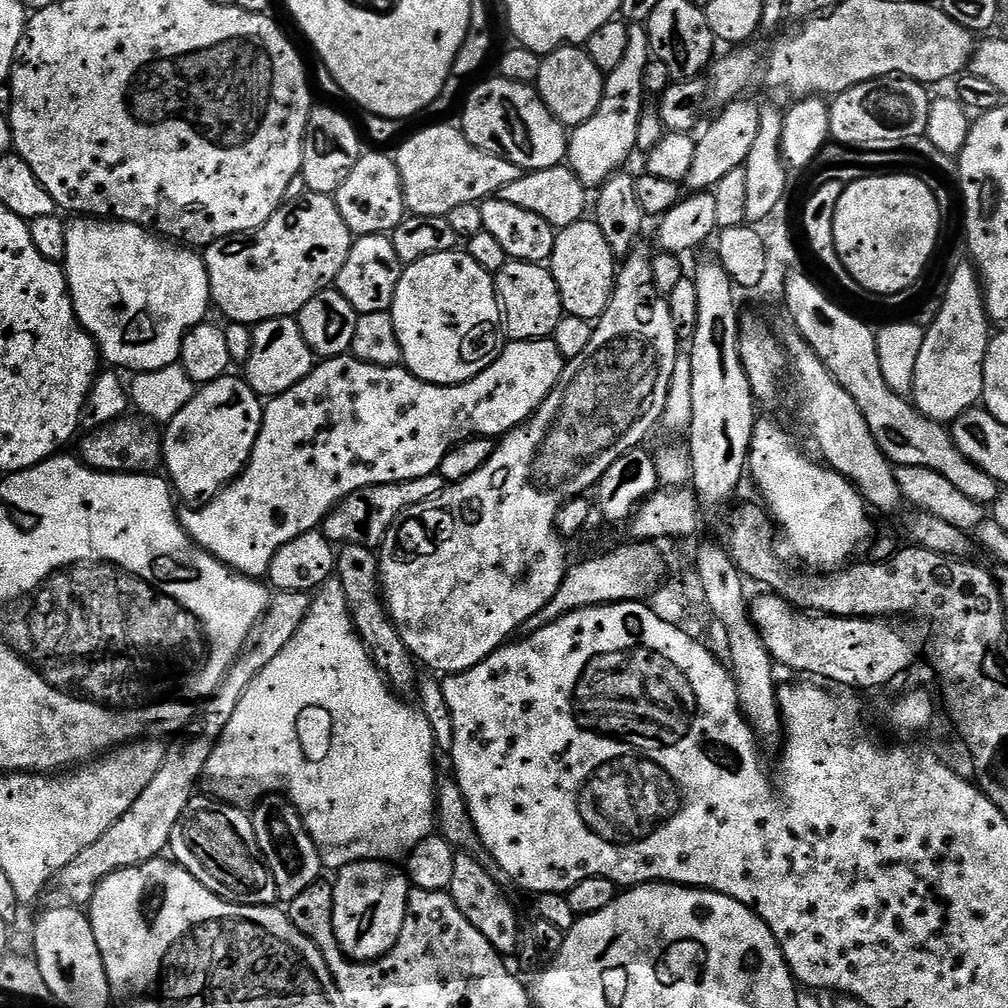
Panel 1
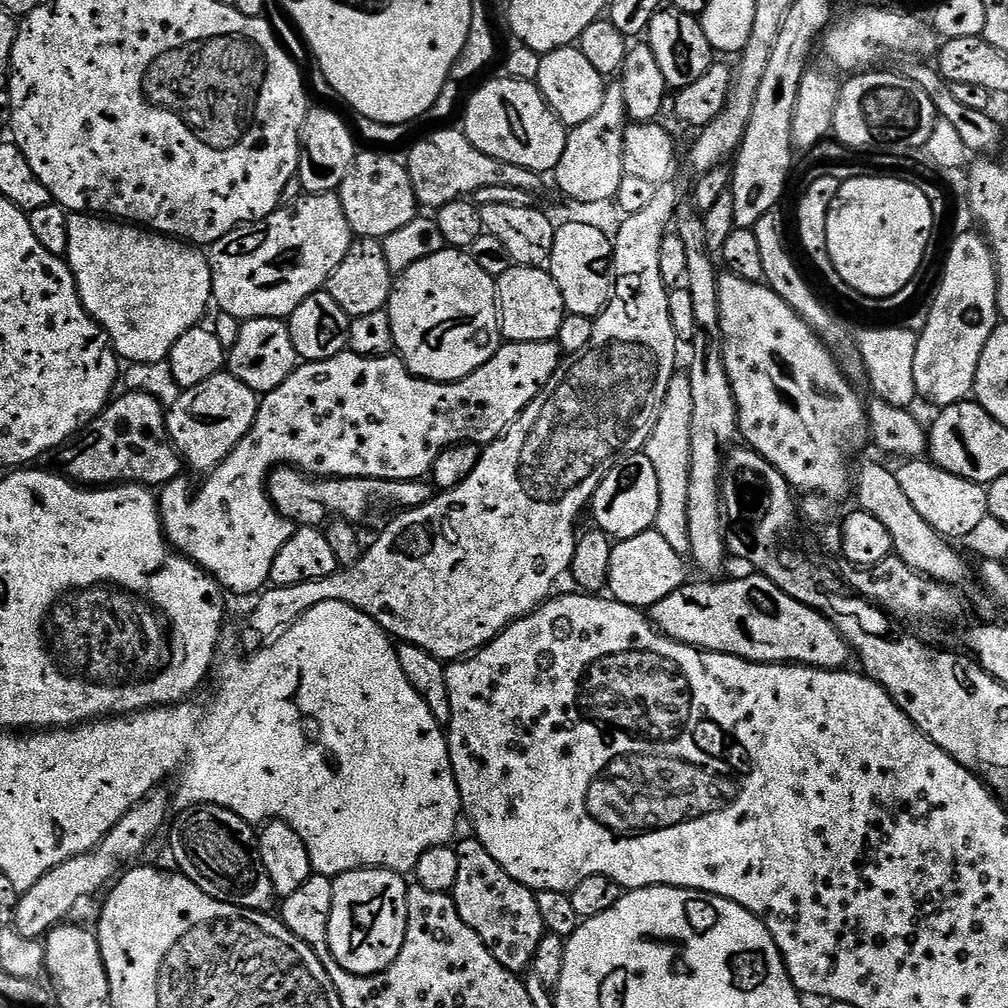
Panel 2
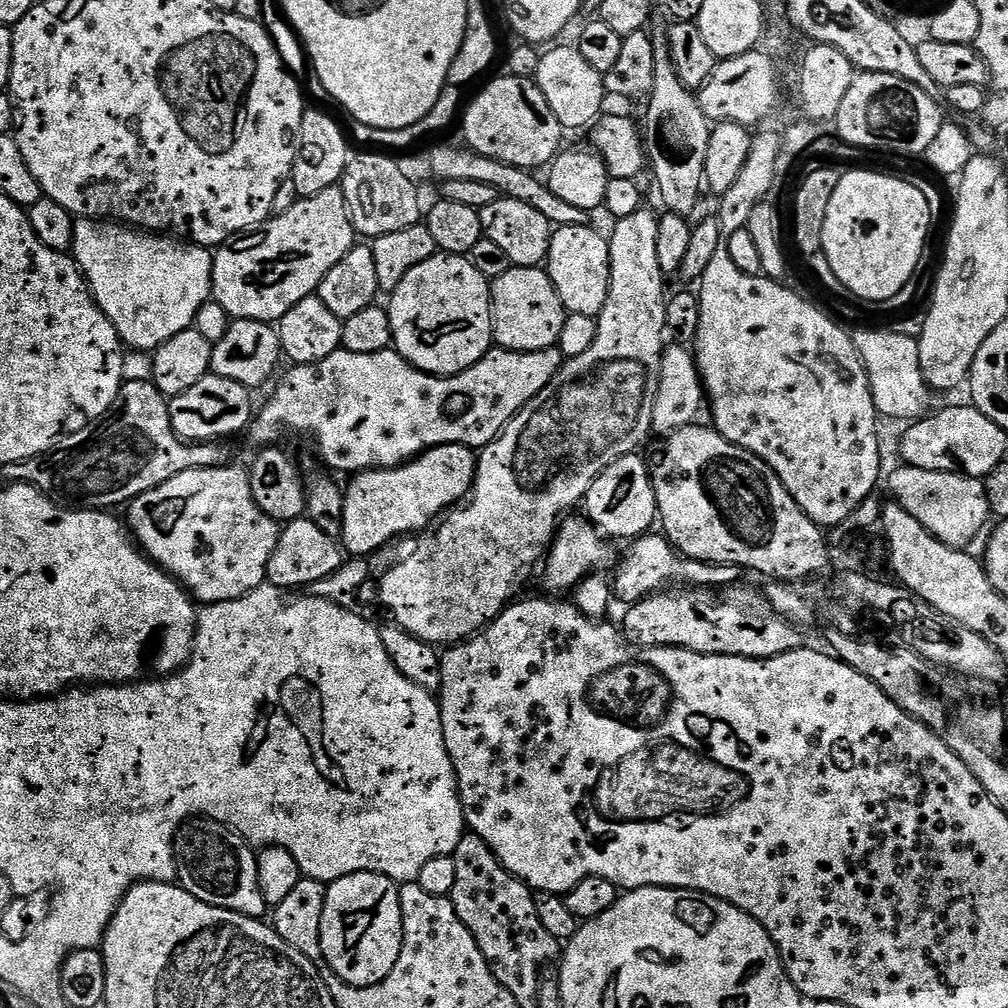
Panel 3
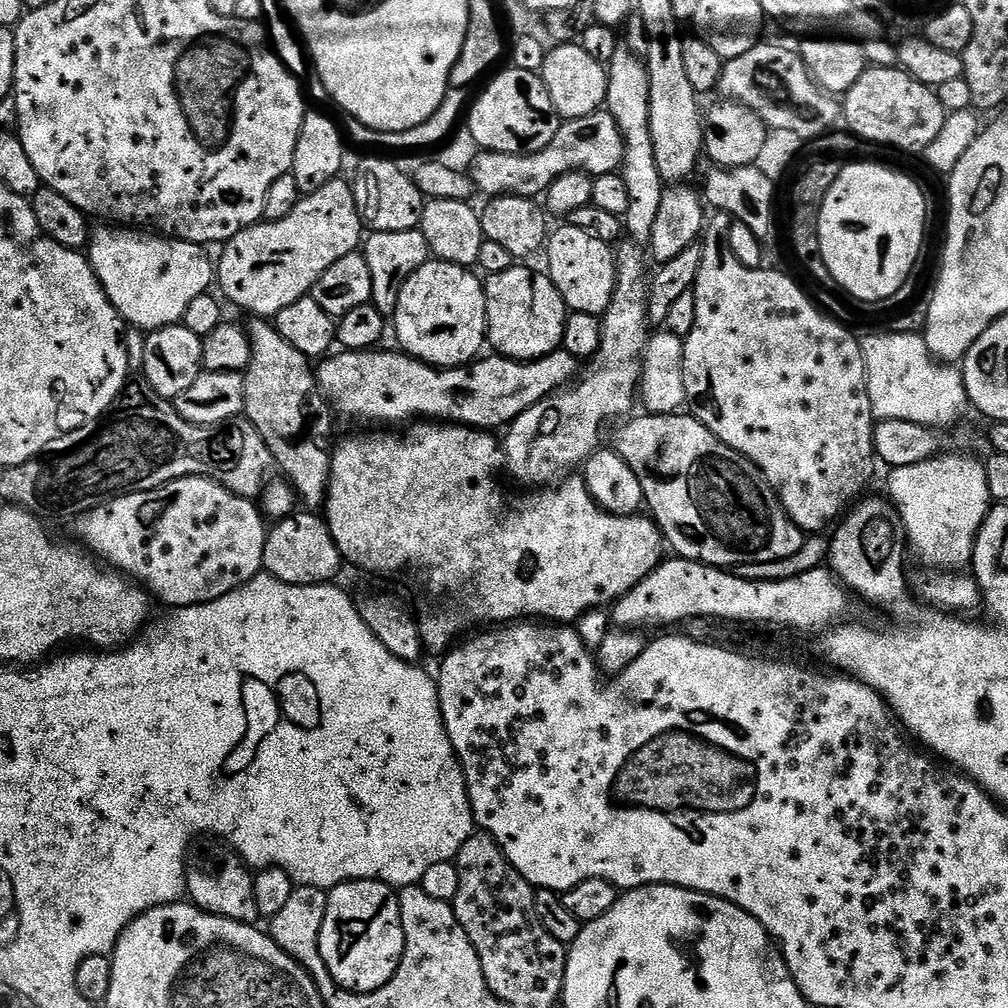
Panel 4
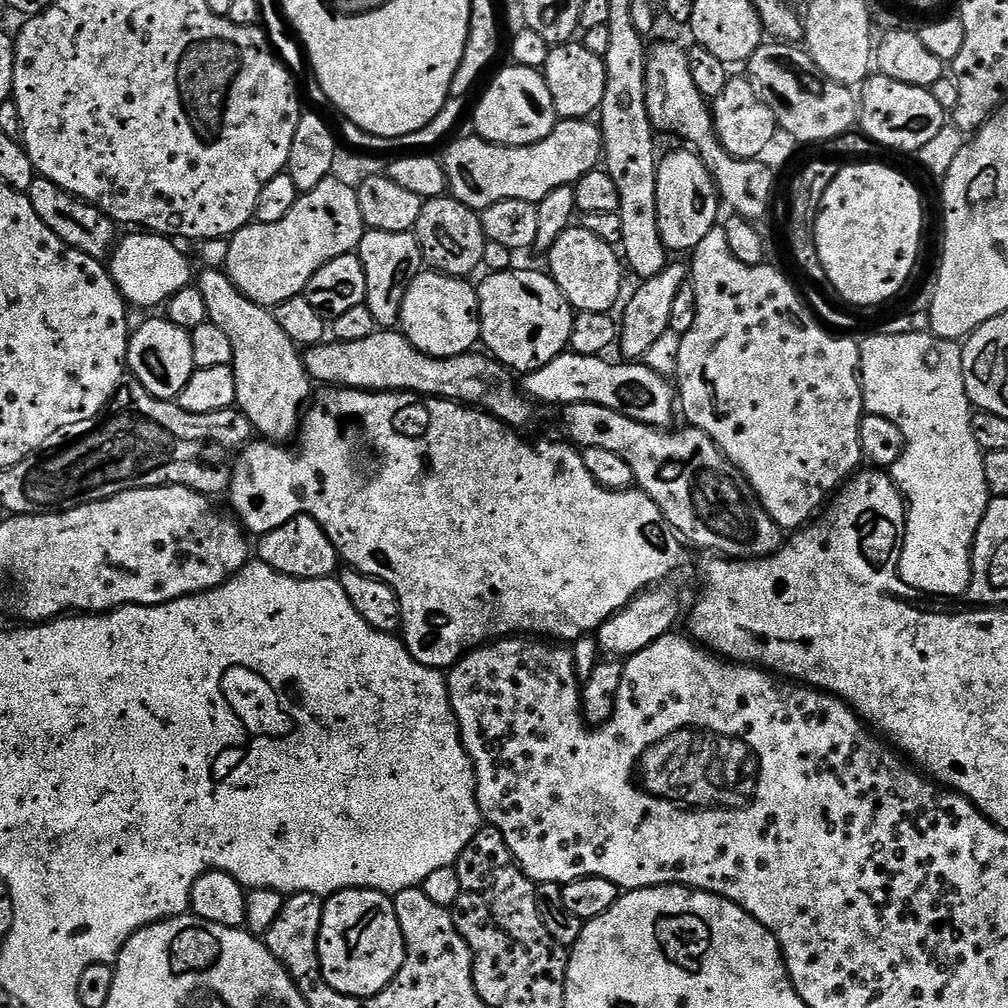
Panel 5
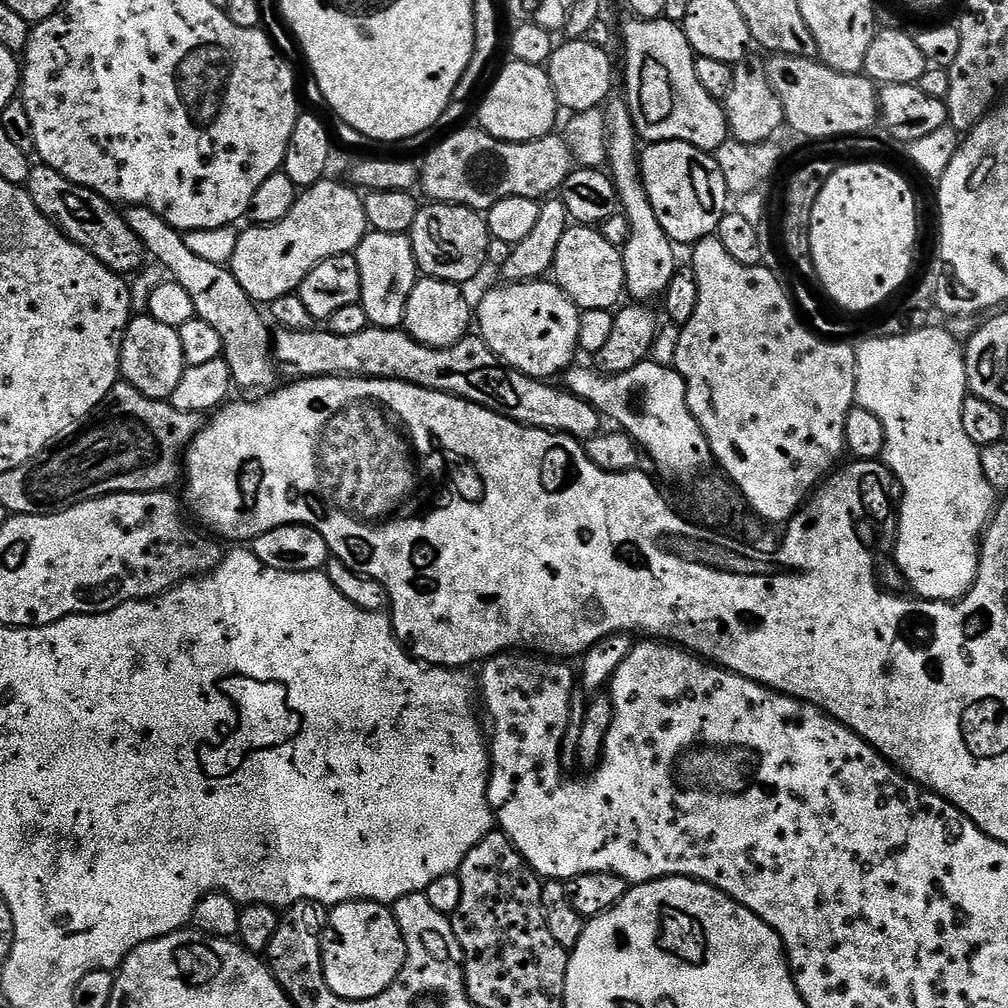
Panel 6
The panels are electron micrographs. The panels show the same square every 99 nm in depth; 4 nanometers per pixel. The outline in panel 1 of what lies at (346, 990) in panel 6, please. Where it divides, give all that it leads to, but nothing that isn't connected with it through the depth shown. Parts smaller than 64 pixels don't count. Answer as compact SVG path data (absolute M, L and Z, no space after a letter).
M359 860L335 873L334 934L344 953L357 962L377 960L398 942L408 913L410 881L399 867L382 860Z

